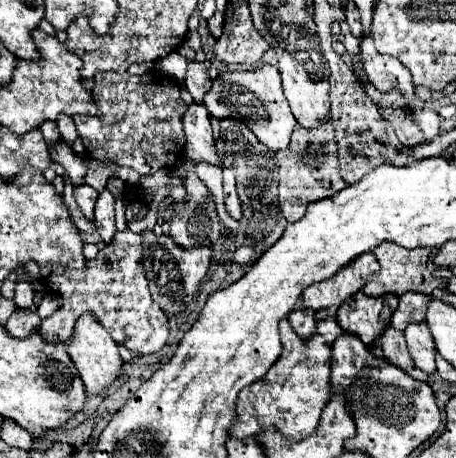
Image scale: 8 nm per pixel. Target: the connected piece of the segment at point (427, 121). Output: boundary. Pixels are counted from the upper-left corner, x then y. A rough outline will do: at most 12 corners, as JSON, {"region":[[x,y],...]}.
{"region":[[410,112],[408,118],[420,126],[430,142],[438,130],[436,112]]}

